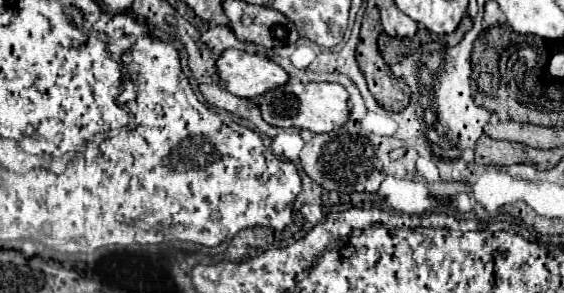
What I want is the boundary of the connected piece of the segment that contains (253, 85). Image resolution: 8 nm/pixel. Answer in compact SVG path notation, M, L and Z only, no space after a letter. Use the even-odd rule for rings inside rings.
M225 49L215 61L215 69L225 89L245 99L259 97L267 89L281 87L289 81L289 75L277 63L239 49Z

